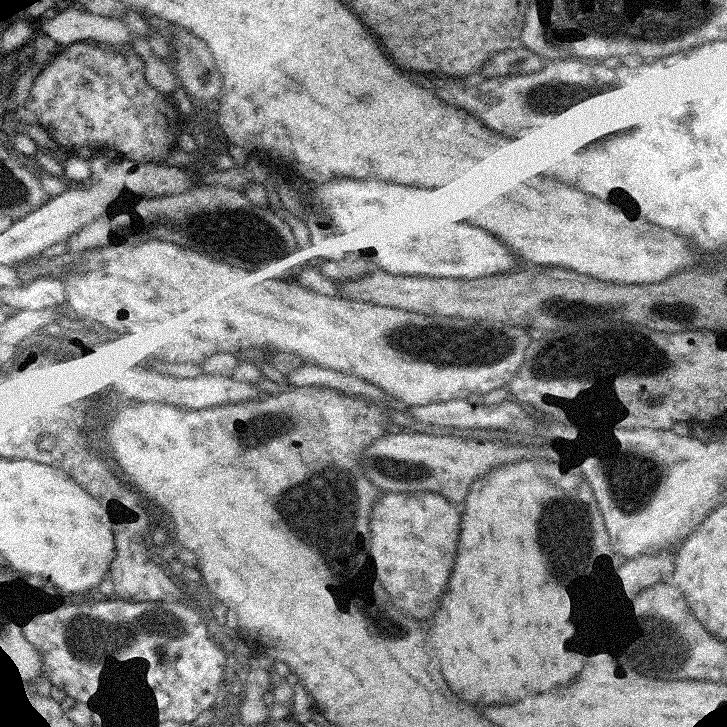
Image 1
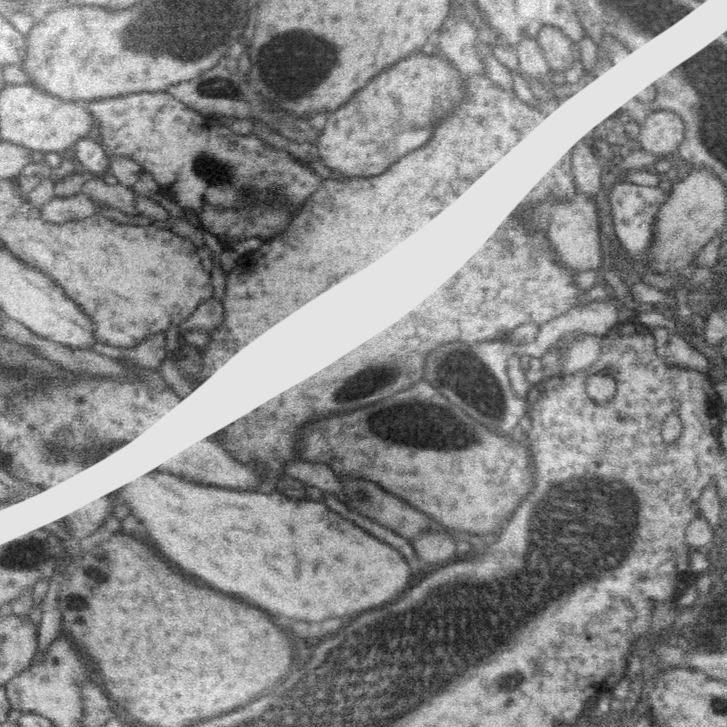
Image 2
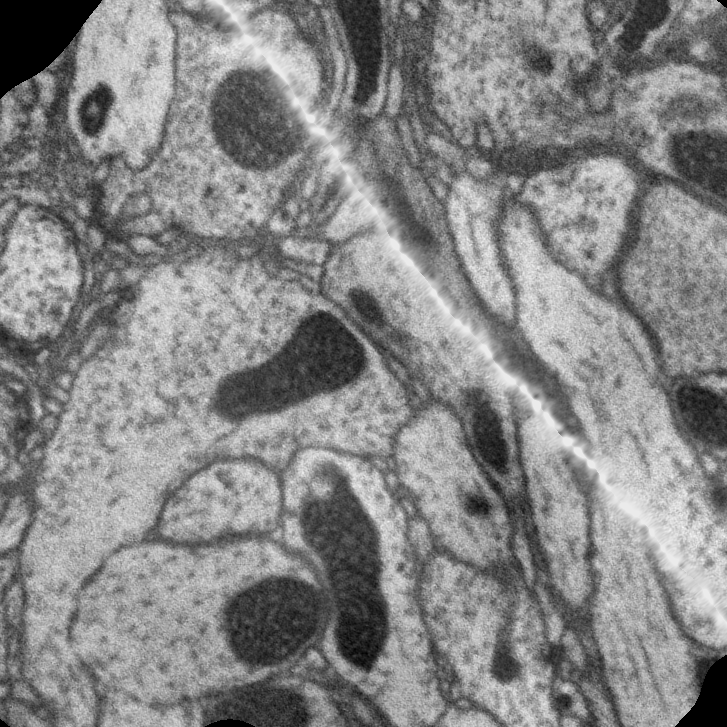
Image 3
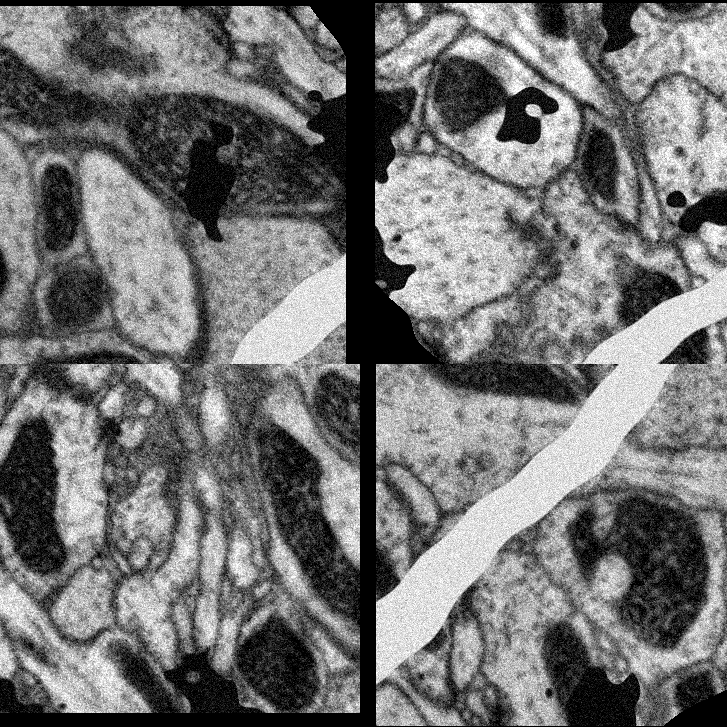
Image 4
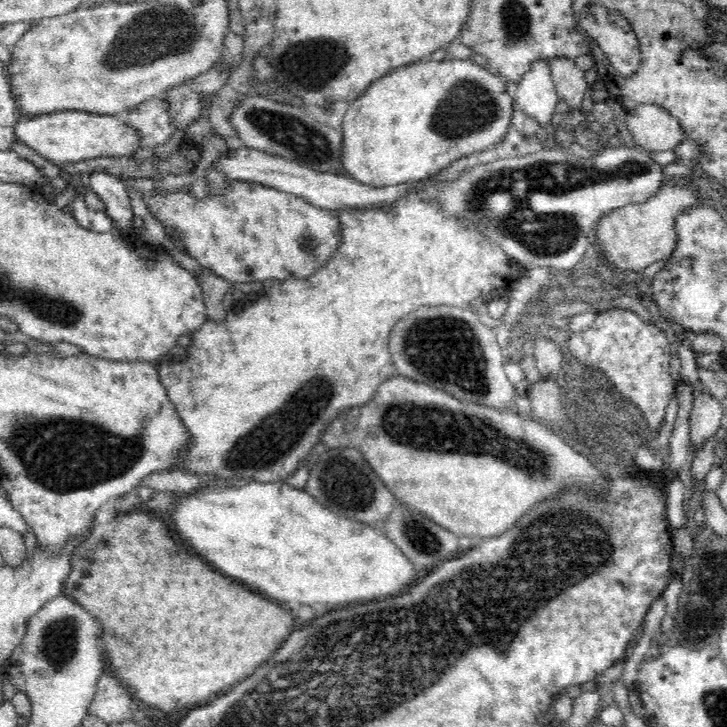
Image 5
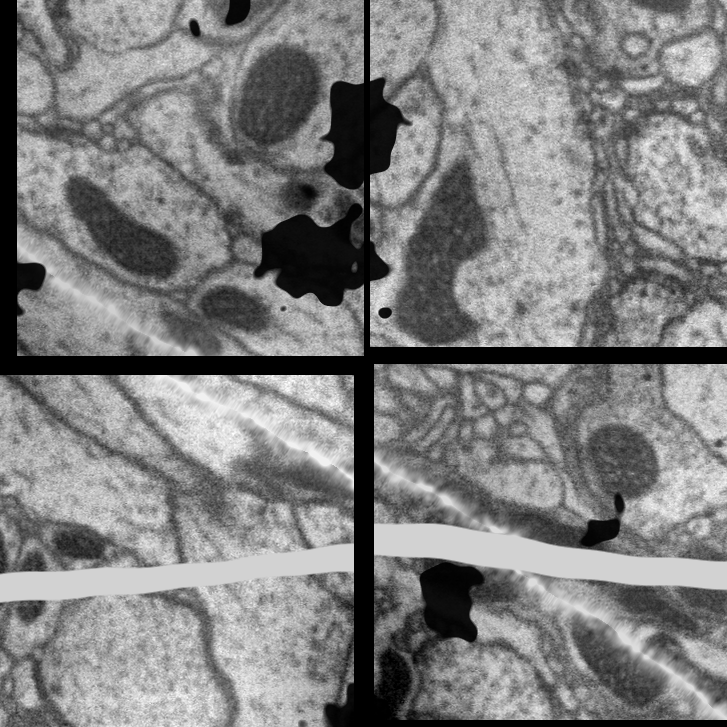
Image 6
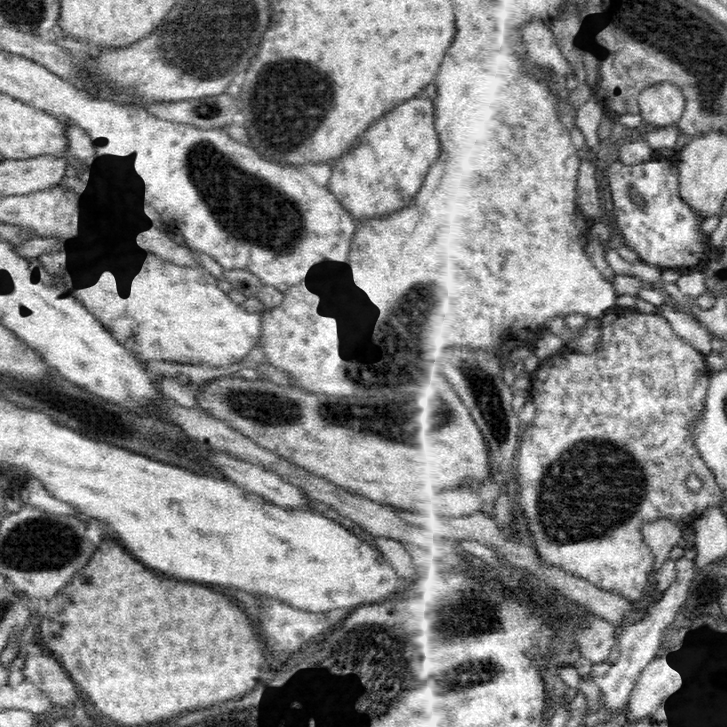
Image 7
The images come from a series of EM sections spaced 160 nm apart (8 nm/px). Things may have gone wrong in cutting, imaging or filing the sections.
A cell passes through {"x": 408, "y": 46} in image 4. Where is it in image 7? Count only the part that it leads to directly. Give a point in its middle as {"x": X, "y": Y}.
{"x": 542, "y": 47}

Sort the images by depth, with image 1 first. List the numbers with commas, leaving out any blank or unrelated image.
1, 6, 3, 7, 2, 5, 4

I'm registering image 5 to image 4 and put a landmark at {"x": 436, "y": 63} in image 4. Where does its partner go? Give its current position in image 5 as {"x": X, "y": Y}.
{"x": 511, "y": 102}

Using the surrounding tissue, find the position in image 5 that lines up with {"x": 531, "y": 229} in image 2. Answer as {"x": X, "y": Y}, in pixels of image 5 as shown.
{"x": 519, "y": 213}

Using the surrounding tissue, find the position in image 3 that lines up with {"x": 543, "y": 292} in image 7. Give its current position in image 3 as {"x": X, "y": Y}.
{"x": 189, "y": 304}

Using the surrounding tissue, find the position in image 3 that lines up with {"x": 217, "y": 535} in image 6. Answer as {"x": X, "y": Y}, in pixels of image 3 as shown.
{"x": 578, "y": 320}

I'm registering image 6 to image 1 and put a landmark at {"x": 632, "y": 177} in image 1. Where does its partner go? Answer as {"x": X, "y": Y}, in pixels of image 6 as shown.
{"x": 38, "y": 430}

